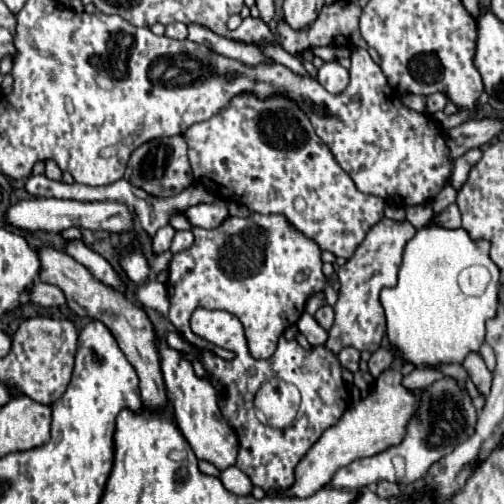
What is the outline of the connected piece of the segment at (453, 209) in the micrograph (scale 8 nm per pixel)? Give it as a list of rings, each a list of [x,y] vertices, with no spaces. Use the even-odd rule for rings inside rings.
[[[456,203],[448,205],[442,213],[436,213],[432,219],[438,219],[438,223],[442,223],[442,227],[460,227],[460,211],[458,211],[458,205]]]

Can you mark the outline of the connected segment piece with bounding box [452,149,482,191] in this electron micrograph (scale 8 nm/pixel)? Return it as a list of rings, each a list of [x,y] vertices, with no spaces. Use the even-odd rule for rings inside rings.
[[[474,149],[472,157],[458,157],[458,163],[454,163],[454,171],[452,171],[452,187],[456,191],[462,187],[462,183],[466,183],[470,167],[474,167],[474,163],[478,163],[480,157],[482,157],[480,149]]]

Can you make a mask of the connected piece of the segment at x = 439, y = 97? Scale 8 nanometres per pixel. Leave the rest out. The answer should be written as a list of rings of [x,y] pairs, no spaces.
[[[434,93],[434,95],[428,95],[426,97],[426,105],[428,105],[428,113],[436,113],[436,111],[442,111],[446,107],[446,103],[450,101],[450,97],[446,93]]]

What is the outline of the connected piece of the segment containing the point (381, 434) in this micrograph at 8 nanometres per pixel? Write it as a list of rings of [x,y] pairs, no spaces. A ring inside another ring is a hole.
[[[396,369],[382,371],[370,395],[364,397],[362,401],[354,401],[342,415],[342,419],[330,429],[326,429],[322,437],[314,443],[314,447],[300,459],[296,467],[296,479],[288,489],[282,489],[286,491],[286,495],[282,497],[310,497],[322,487],[330,485],[334,471],[350,465],[354,459],[376,455],[400,443],[406,431],[406,423],[416,411],[416,397],[406,387],[402,387],[400,381],[402,381],[400,371]]]

